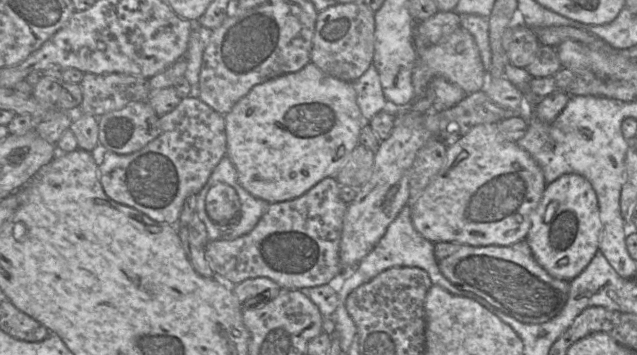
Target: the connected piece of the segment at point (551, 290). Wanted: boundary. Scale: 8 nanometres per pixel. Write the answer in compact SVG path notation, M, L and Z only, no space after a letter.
M526 240L508 246L437 242L434 243L434 255L441 273L453 285L482 297L521 322L547 322L561 311L567 301L569 281L551 276L540 266Z

